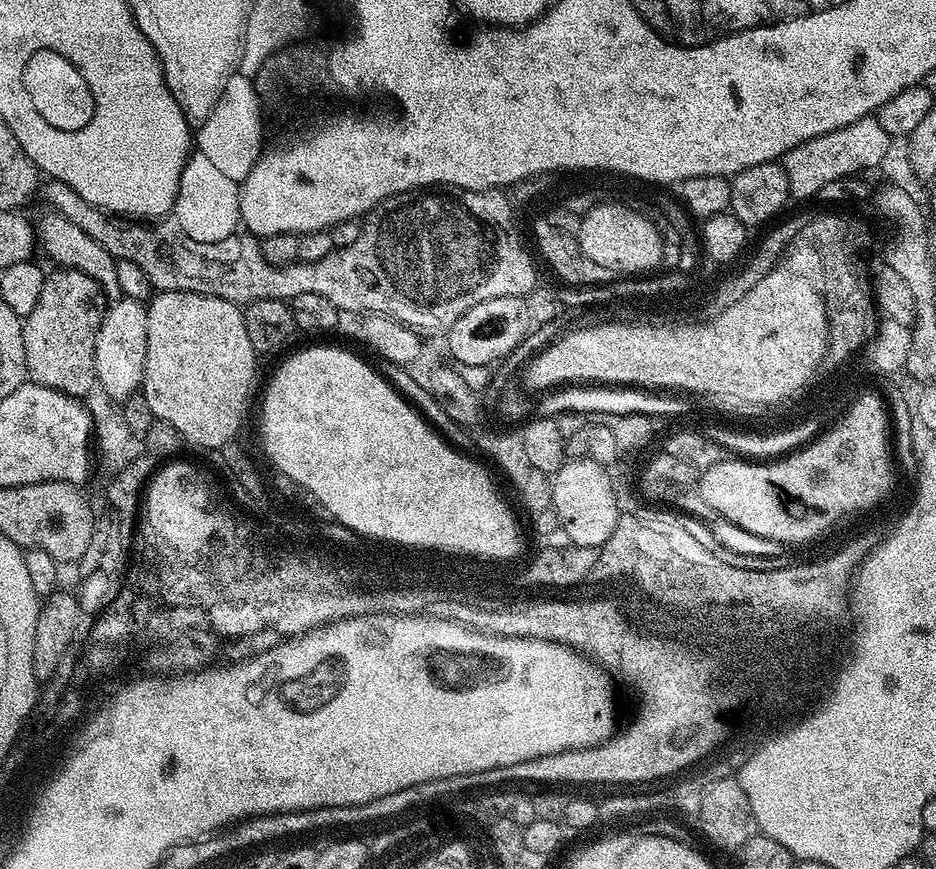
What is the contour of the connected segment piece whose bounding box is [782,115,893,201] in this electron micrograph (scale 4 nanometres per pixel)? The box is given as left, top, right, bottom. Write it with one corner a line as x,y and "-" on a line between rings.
875,115
863,116
858,122
850,122
850,126
842,126
842,130
830,130
830,134
822,134
818,138
810,138
794,150
782,157
782,163
788,179
788,194
793,201
812,200
827,186
829,182
841,180
847,176
859,176
871,173
871,168
879,169
893,137
882,130

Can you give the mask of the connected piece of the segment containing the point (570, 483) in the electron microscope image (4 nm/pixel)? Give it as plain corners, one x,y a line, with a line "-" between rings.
572,458
552,476
552,508
560,519
559,531
568,535
571,543
599,549
613,533
621,513
607,477
609,473
603,464
587,458

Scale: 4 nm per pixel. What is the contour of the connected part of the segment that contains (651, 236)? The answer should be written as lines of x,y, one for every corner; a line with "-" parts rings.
612,208
610,211
600,211
589,217
586,230
582,233
582,246
599,264
619,266
624,274
648,274
660,264
666,245
658,235
657,225
644,220
642,211
632,214
622,214
622,209

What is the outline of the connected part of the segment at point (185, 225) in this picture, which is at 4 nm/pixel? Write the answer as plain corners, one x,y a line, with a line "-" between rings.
199,151
189,155
178,182
175,211
185,212
179,219
184,235
194,238
194,242
222,242
241,227
240,184
223,175

